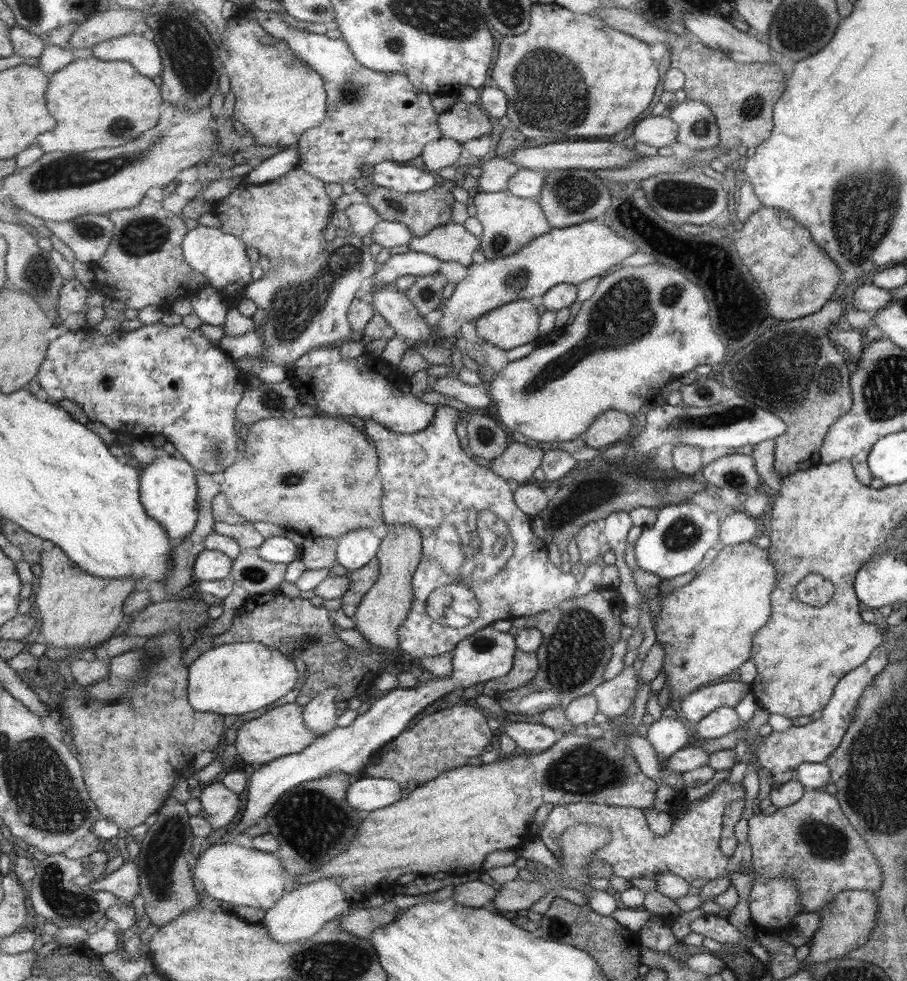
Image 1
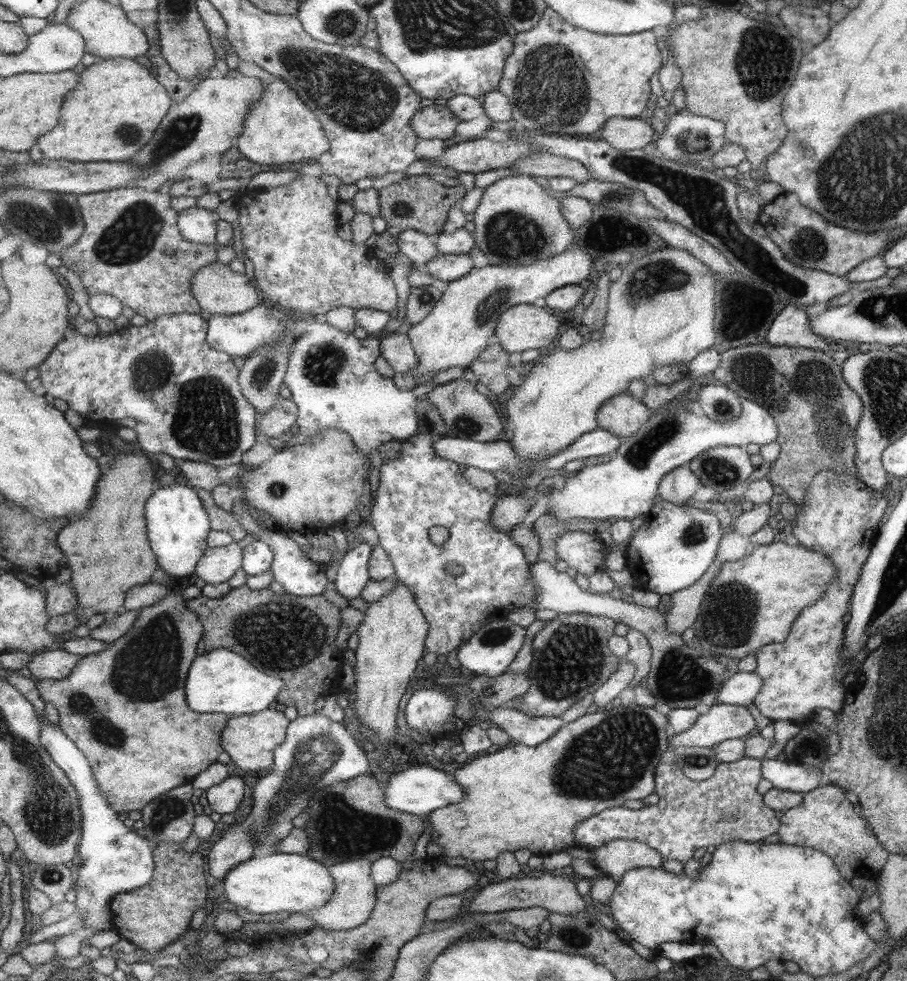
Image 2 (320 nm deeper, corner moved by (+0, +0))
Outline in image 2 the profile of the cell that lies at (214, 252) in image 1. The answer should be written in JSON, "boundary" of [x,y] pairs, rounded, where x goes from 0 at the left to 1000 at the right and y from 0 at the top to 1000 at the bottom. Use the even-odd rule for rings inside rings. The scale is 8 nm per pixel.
{"boundary":[[[215,210],[197,217],[196,229],[205,244],[227,250],[239,250],[243,220],[238,214]]]}

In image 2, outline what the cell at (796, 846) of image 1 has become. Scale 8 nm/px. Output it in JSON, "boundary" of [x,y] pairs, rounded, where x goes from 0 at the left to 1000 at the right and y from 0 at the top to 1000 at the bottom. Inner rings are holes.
{"boundary":[[[908,797],[885,811],[881,821],[862,828],[856,849],[859,852],[858,859],[888,862],[914,872],[927,893],[935,898],[940,894],[960,895],[960,890],[969,890],[979,870],[970,862],[969,856],[965,856],[960,849],[956,850],[951,836],[940,830],[940,822],[932,815],[929,805]]]}

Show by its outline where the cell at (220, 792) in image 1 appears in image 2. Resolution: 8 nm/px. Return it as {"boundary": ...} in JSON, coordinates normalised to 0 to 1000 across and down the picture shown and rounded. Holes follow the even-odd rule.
{"boundary":[[[252,791],[248,797],[228,806],[228,817],[237,829],[257,830],[264,826],[270,813],[270,797],[261,791]]]}

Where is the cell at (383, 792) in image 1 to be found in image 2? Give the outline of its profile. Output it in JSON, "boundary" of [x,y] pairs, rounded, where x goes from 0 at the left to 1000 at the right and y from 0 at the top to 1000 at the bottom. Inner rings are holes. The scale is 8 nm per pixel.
{"boundary":[[[461,780],[432,789],[424,801],[424,811],[427,811],[427,822],[445,828],[445,830],[459,831],[461,834],[469,835],[477,827],[510,817],[510,805],[502,797],[498,789],[492,789],[470,780]]]}

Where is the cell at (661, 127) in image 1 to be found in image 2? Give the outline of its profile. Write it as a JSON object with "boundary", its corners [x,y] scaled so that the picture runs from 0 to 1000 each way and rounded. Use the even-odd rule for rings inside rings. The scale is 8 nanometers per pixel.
{"boundary":[[[674,119],[666,124],[663,131],[663,143],[680,153],[708,152],[720,141],[718,127],[713,121]]]}

